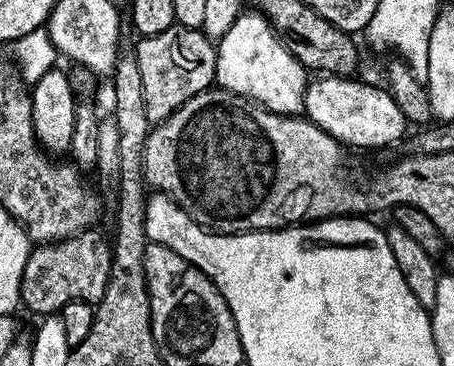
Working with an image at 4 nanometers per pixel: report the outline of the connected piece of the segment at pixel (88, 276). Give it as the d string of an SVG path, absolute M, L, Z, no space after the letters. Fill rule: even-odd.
M88 229L60 243L40 243L25 261L19 298L22 306L46 317L73 301L96 304L105 293L111 272L112 244L99 229Z

